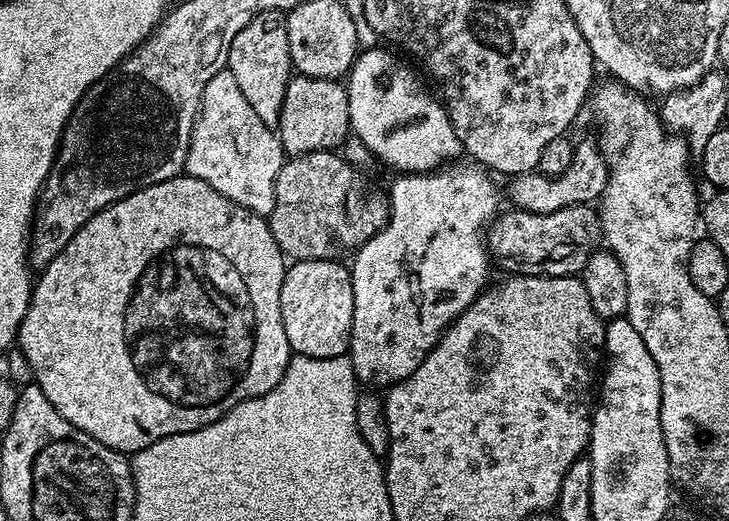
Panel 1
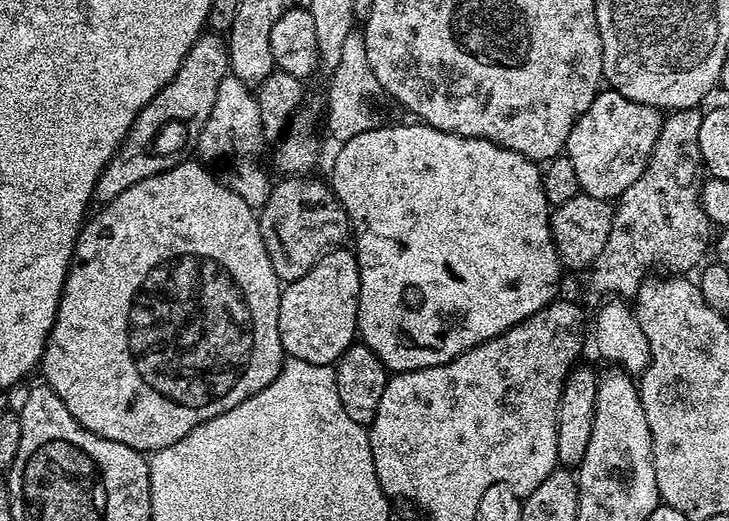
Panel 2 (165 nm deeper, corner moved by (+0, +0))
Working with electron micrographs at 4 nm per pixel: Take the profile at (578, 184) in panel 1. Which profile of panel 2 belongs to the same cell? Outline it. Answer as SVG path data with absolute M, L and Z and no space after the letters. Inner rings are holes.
M611 90L600 91L594 102L590 102L590 110L586 110L586 114L582 114L576 120L566 145L566 155L570 162L574 162L574 170L578 173L581 193L612 202L628 186L637 182L647 166L655 142L658 141L661 121L661 109L639 104Z

